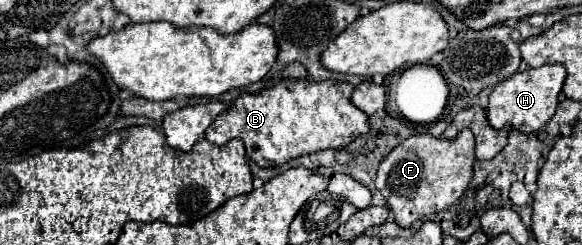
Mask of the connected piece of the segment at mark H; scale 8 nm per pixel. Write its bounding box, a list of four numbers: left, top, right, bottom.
[488,64,566,134]

